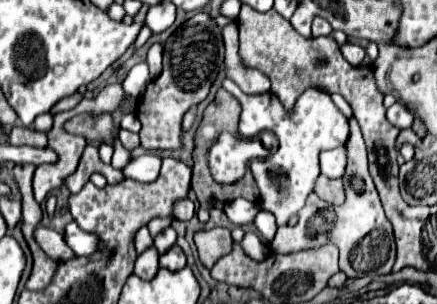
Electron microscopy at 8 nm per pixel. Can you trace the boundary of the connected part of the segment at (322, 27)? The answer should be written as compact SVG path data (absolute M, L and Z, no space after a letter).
M314 17L314 21L312 21L312 35L320 37L320 35L330 35L330 33L332 33L330 23L326 19L322 19L322 17Z

